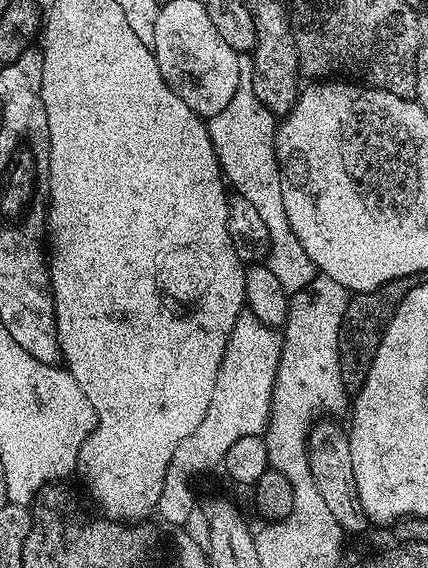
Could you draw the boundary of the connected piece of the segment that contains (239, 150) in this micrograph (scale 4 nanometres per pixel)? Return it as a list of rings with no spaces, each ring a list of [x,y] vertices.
[[[242,75],[236,94],[232,94],[232,102],[228,102],[220,114],[209,117],[208,127],[210,141],[227,185],[237,195],[252,202],[264,224],[274,224],[274,228],[282,228],[282,232],[286,232],[286,218],[282,210],[282,175],[274,149],[276,118],[256,98],[253,75]]]

